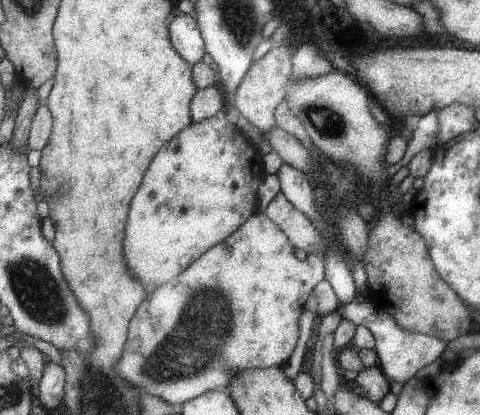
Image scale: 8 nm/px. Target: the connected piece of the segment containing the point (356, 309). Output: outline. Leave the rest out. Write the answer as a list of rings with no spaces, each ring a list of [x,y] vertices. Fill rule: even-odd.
[[[355,300],[349,301],[340,305],[338,311],[343,319],[362,322],[371,331],[378,358],[377,366],[389,381],[393,380],[403,384],[413,377],[417,370],[437,359],[437,356],[443,352],[443,348],[446,348],[443,339],[402,329],[392,316],[371,301],[363,300],[360,303]]]

